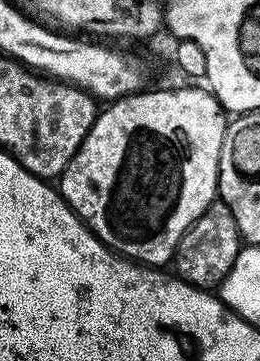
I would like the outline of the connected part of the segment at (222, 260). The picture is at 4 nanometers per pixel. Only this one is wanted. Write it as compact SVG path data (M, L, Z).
M213 201L209 208L205 208L203 215L187 229L185 236L181 236L173 259L174 273L190 286L208 292L214 291L229 276L240 249L241 239L237 220L233 220L233 212L229 212L224 202Z

